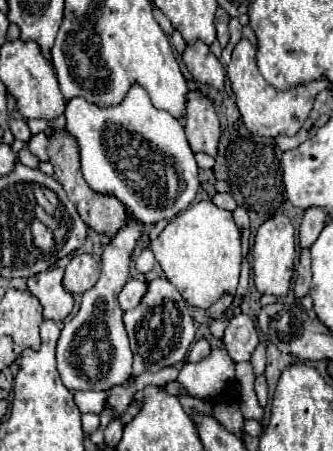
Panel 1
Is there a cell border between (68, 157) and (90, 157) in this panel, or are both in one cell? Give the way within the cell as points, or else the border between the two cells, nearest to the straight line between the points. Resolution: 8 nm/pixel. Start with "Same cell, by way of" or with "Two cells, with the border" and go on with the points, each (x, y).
Two cells, with the border (65, 129), (77, 141), (80, 169), (89, 188), (93, 192), (97, 192), (97, 194), (115, 196), (125, 206), (129, 214)

